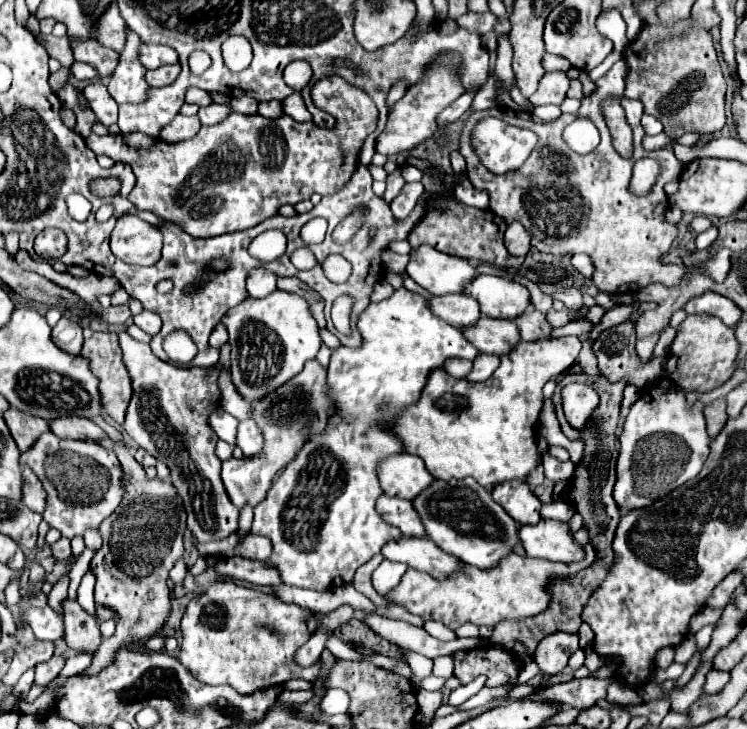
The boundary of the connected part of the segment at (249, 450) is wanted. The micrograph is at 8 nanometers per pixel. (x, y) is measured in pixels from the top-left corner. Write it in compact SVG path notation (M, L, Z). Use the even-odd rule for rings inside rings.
M242 420L238 424L236 446L242 448L244 456L254 456L262 450L262 434L260 434L258 426L252 420Z

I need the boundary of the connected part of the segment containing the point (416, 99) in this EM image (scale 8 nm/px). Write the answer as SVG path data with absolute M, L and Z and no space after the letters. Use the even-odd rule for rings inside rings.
M442 54L440 62L434 64L430 70L426 70L424 80L420 80L418 84L414 84L406 90L404 98L392 108L384 132L378 136L378 142L376 142L378 154L392 156L392 154L398 154L404 150L414 150L420 142L424 142L436 134L438 112L444 110L448 104L452 104L464 92L452 70L452 60L456 60L456 56Z

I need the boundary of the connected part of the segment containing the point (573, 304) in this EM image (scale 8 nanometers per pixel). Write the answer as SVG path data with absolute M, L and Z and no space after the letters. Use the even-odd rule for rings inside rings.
M560 288L552 296L560 302L564 302L564 306L570 308L570 310L580 310L582 308L582 296L580 296L578 288Z

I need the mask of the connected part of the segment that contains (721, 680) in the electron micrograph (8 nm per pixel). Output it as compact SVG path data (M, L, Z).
M710 670L706 674L706 684L704 684L704 692L706 694L716 694L720 692L730 680L730 674L728 672L718 672L718 670Z

